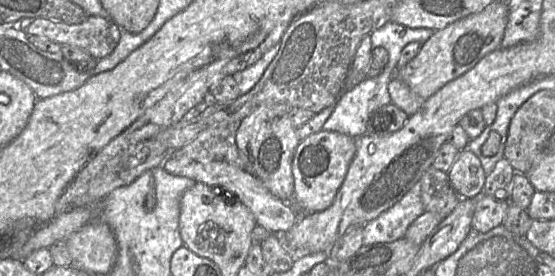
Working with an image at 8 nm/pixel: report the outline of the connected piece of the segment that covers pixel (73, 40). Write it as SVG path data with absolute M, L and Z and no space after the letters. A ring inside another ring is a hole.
M88 16L82 23L72 25L35 18L25 32L32 36L44 36L62 46L80 47L100 60L115 49L122 30L109 18Z

